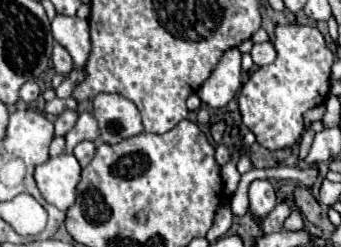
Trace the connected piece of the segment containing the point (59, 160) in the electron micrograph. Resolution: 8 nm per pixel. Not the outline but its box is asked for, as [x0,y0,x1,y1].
[34,154,80,210]

